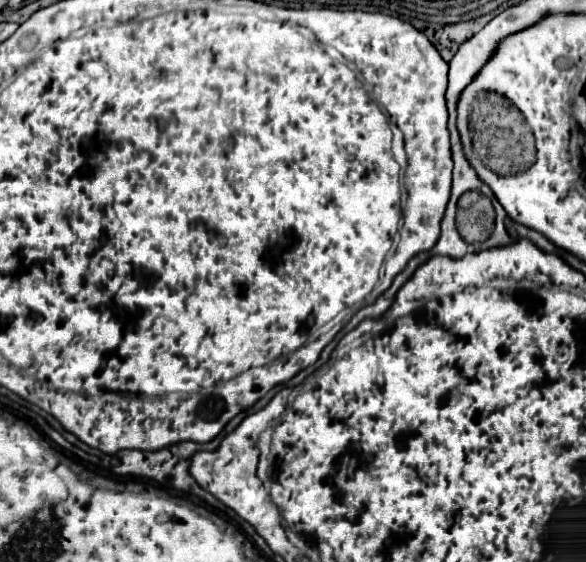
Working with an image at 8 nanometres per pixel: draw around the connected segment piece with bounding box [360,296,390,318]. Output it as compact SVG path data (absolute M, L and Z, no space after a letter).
M380 296L376 304L362 308L362 310L360 310L360 314L362 314L362 318L370 318L370 316L380 316L380 314L382 314L382 312L386 310L386 306L388 306L388 304L390 304L390 300L386 300L384 296Z

